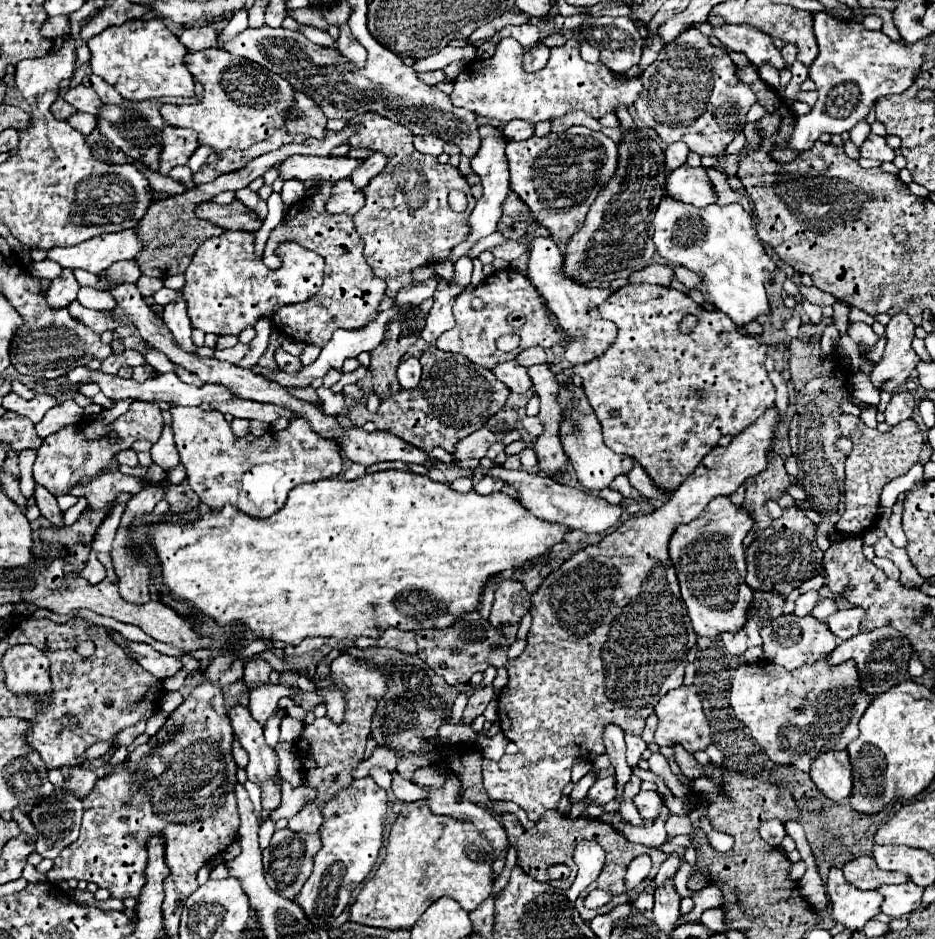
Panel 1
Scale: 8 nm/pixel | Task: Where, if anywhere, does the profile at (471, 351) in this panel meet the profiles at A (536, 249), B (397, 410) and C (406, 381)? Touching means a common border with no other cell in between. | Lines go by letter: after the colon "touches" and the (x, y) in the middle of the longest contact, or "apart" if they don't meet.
A: touches (561, 325)
B: touches (462, 355)
C: apart

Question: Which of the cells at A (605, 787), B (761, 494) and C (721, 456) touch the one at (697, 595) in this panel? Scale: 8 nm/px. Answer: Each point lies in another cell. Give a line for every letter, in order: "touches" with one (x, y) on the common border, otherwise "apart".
A: apart
B: touches (751, 526)
C: touches (675, 568)

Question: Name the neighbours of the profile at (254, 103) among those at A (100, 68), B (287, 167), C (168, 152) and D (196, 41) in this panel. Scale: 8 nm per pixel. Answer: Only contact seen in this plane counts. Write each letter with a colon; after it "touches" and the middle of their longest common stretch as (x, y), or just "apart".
A: touches (187, 68)
B: apart
C: touches (186, 127)
D: touches (201, 49)

